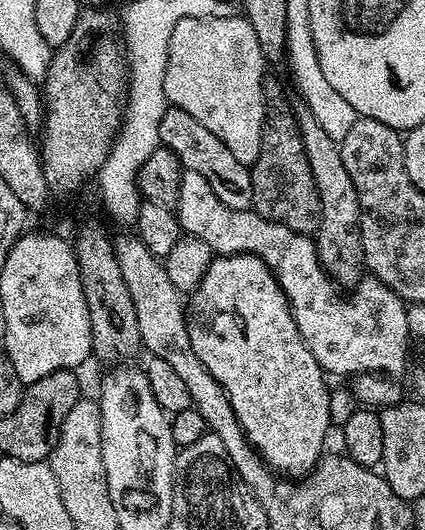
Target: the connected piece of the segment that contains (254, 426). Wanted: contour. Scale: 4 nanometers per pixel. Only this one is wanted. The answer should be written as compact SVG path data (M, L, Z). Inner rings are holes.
M216 255L189 299L192 300L187 300L186 318L190 345L194 345L198 361L206 365L208 372L230 397L230 405L248 442L277 472L288 477L303 476L316 466L317 459L325 450L324 438L330 430L330 387L324 384L324 368L318 365L298 333L292 309L288 306L284 290L272 274L272 268L259 255Z

